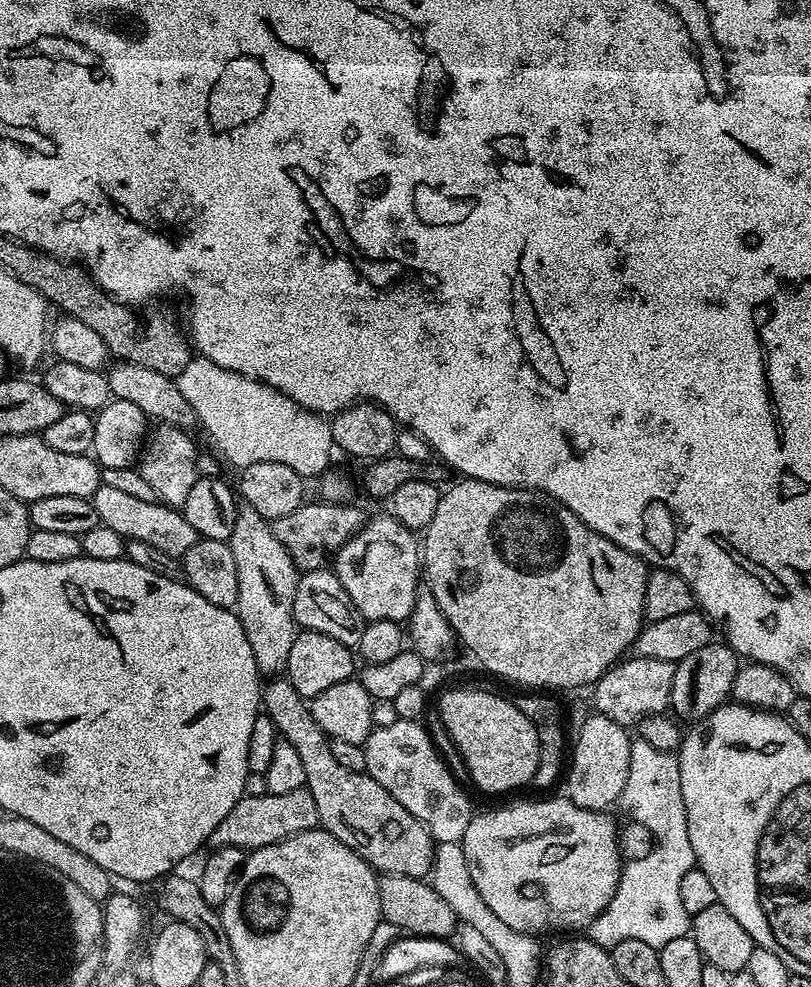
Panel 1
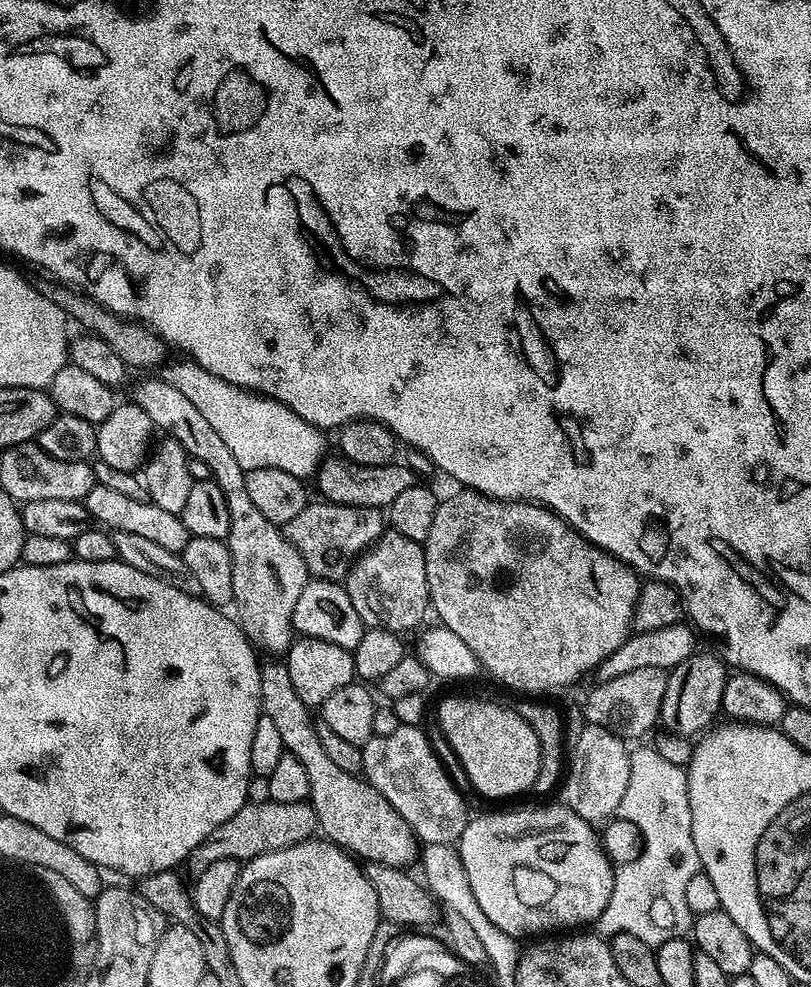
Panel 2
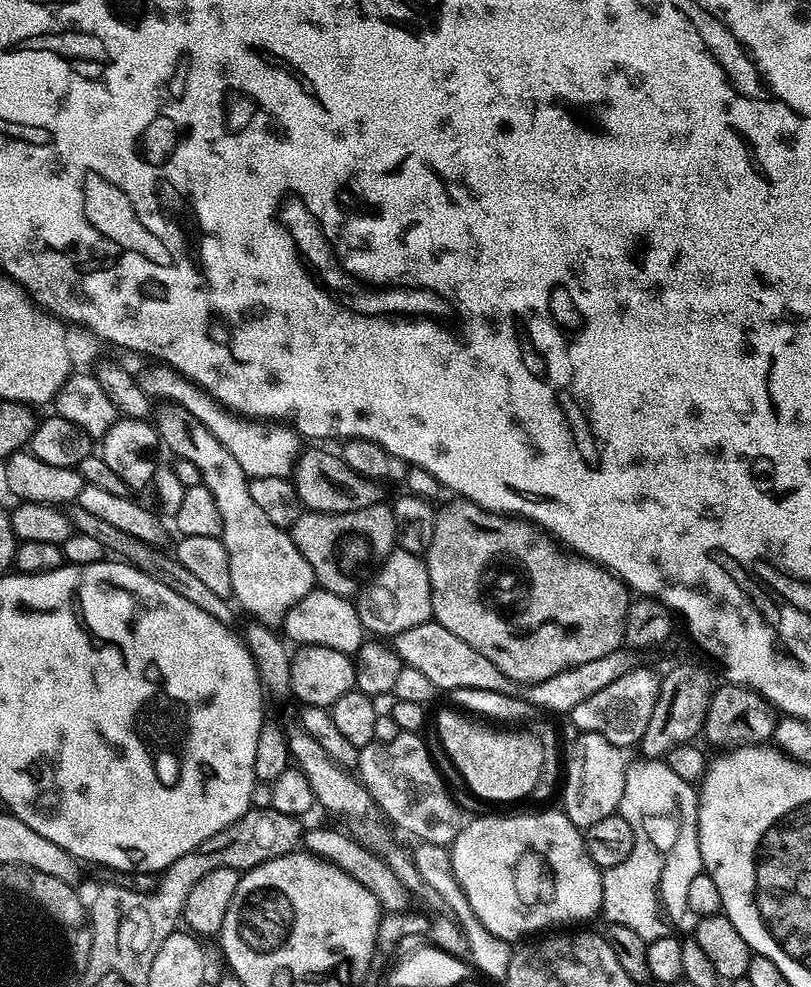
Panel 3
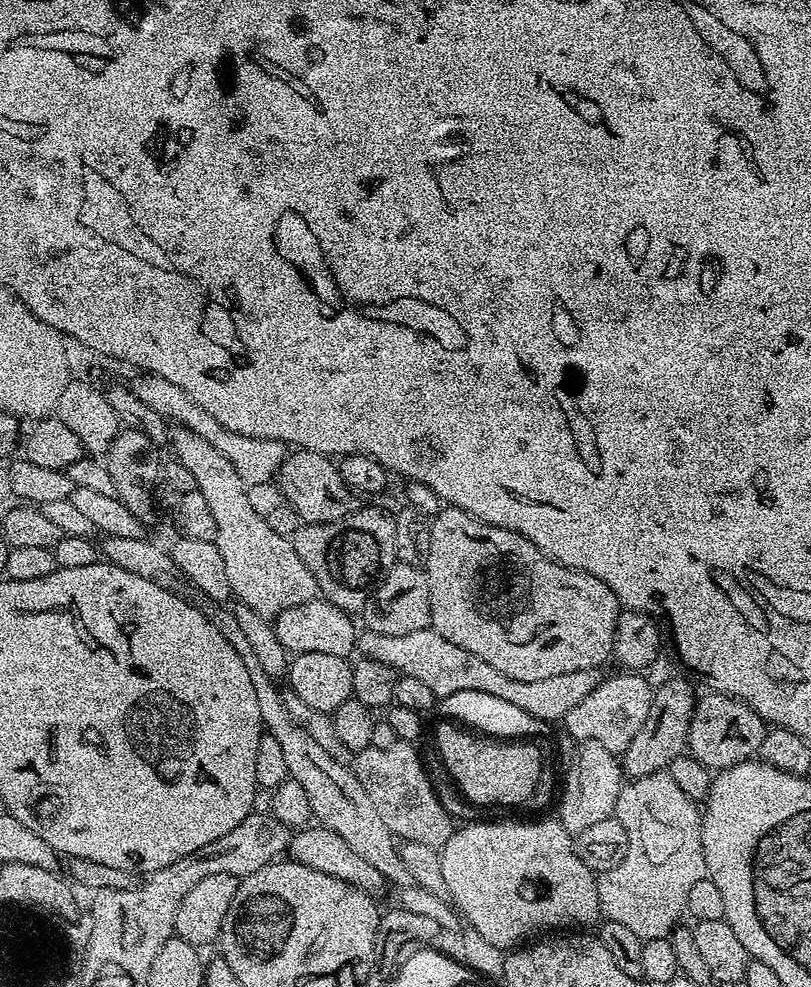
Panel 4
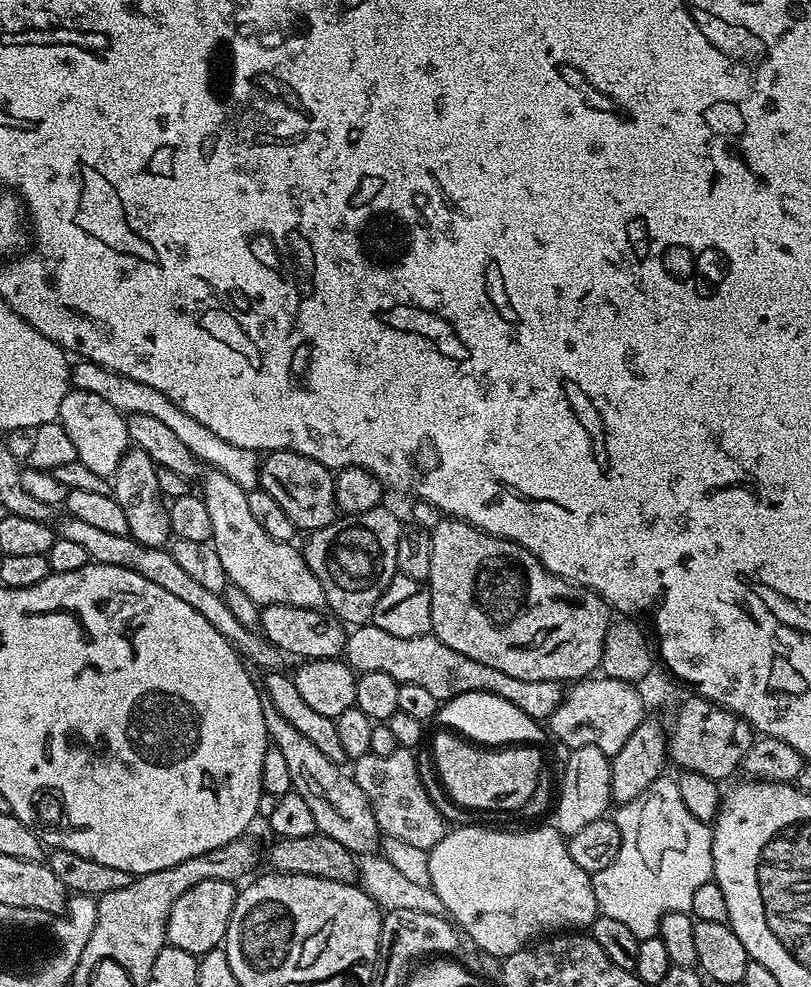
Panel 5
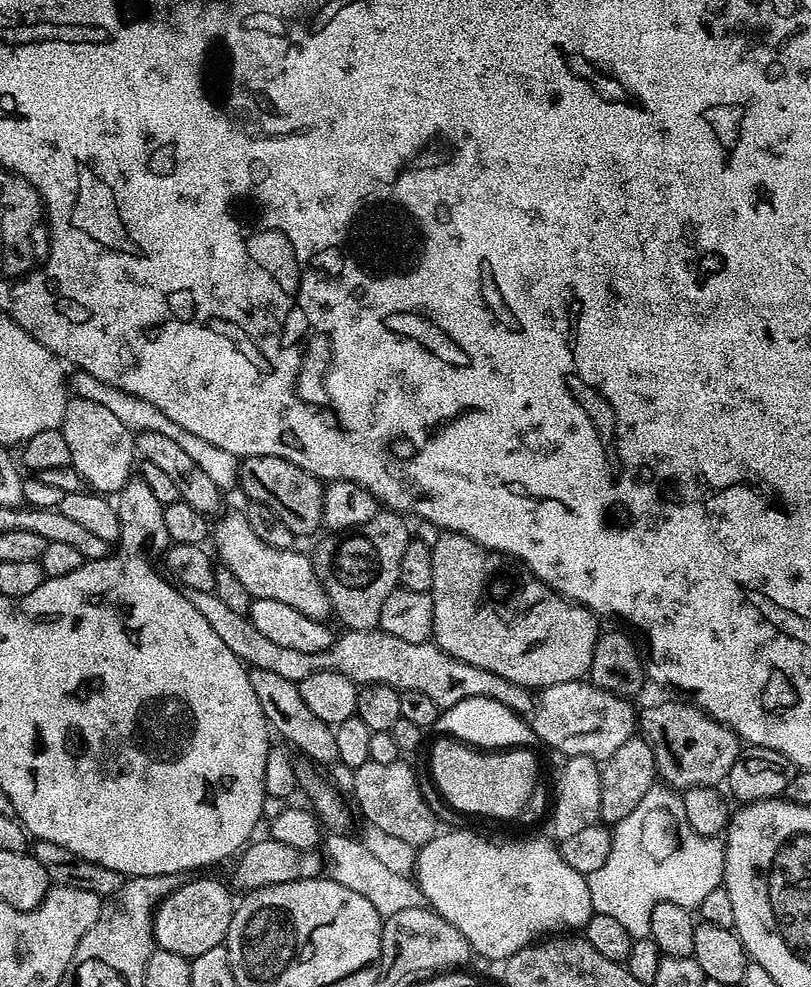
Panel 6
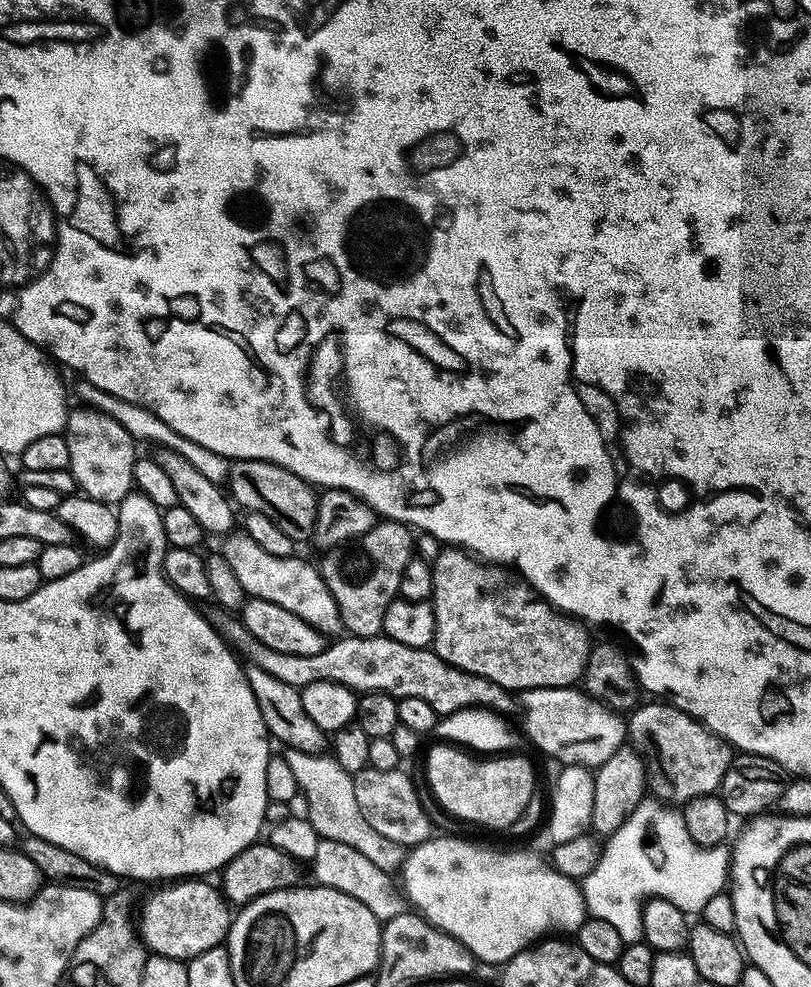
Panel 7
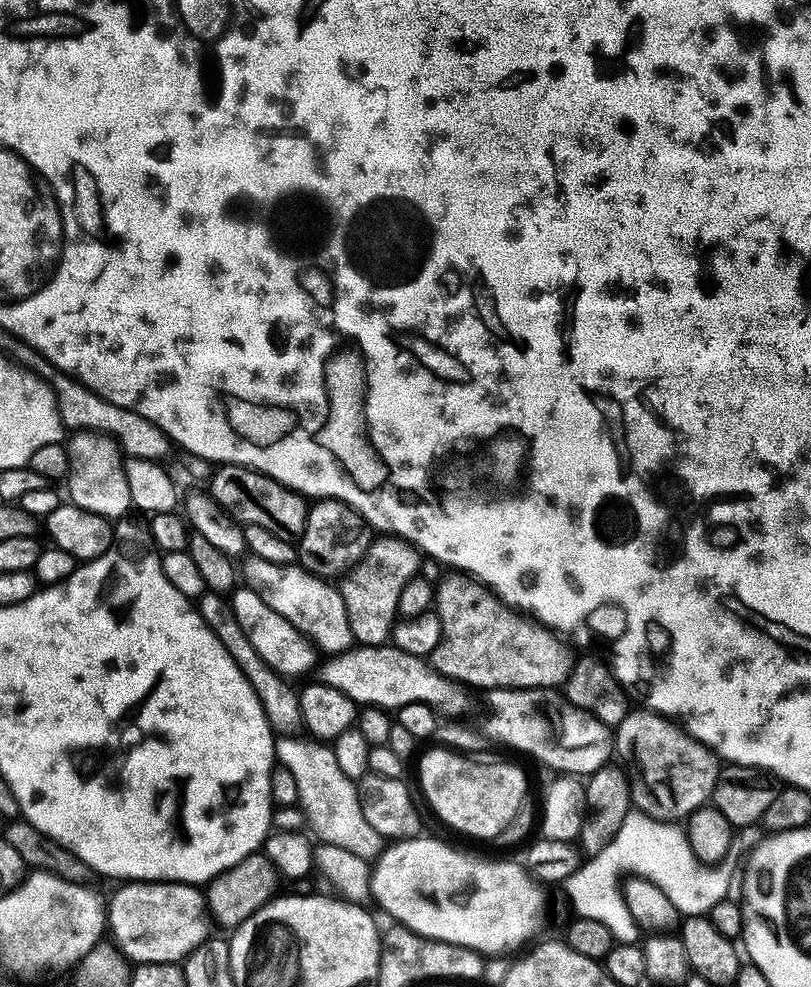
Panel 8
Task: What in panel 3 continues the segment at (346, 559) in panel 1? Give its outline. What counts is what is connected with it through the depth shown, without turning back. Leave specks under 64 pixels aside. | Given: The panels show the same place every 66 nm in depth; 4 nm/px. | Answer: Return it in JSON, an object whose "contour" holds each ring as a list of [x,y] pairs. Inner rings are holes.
{"contour":[[[397,547],[361,587],[354,603],[365,633],[373,637],[394,638],[402,630],[410,630],[410,626],[422,626],[433,619],[427,563],[417,553]]]}

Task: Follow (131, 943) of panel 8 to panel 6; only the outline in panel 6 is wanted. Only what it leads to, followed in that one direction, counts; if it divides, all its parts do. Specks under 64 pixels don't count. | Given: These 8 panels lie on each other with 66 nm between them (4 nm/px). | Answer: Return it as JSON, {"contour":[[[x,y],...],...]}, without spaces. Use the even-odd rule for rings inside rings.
{"contour":[[[192,880],[189,884],[187,881],[173,890],[161,904],[156,905],[152,917],[155,947],[170,950],[170,954],[191,958],[224,944],[228,939],[234,911],[233,889],[225,884],[220,880]]]}

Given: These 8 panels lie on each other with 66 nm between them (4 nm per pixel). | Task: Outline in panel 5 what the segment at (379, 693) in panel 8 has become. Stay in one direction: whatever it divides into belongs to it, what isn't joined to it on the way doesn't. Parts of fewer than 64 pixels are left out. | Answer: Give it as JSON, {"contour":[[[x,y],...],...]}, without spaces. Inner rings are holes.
{"contour":[[[371,622],[353,627],[348,632],[348,640],[344,644],[343,659],[357,674],[381,671],[401,684],[423,686],[429,694],[434,694],[441,702],[454,698],[458,694],[485,692],[498,694],[498,698],[506,698],[506,702],[514,702],[518,710],[530,714],[530,718],[544,722],[552,716],[554,710],[564,699],[565,689],[559,680],[546,682],[530,682],[526,678],[510,678],[510,674],[502,674],[502,670],[494,670],[494,666],[482,666],[482,662],[474,662],[474,658],[466,658],[466,654],[458,654],[458,650],[450,650],[434,635],[418,638],[398,638],[395,634],[386,634],[386,630],[378,630]]]}

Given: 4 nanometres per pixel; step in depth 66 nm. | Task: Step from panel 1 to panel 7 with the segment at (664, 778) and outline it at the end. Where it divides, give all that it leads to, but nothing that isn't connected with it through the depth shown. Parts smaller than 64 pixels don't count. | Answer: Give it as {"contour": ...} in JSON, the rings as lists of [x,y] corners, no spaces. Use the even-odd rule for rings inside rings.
{"contour":[[[642,799],[621,828],[607,837],[594,870],[582,881],[587,915],[594,920],[610,922],[624,945],[639,944],[644,939],[642,901],[645,898],[674,902],[685,914],[700,914],[714,894],[725,891],[730,880],[732,853],[729,845],[698,846],[698,842],[690,838],[683,815],[675,807],[651,799]]]}

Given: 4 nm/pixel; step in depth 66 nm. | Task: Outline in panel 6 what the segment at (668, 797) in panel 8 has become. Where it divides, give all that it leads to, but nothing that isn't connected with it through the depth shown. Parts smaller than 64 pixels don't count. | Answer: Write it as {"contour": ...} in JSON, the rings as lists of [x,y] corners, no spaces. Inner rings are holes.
{"contour":[[[668,700],[665,704],[652,704],[639,713],[638,732],[653,751],[657,777],[673,790],[723,785],[730,766],[740,757],[742,741],[725,724],[706,715],[695,704],[684,703]]]}

